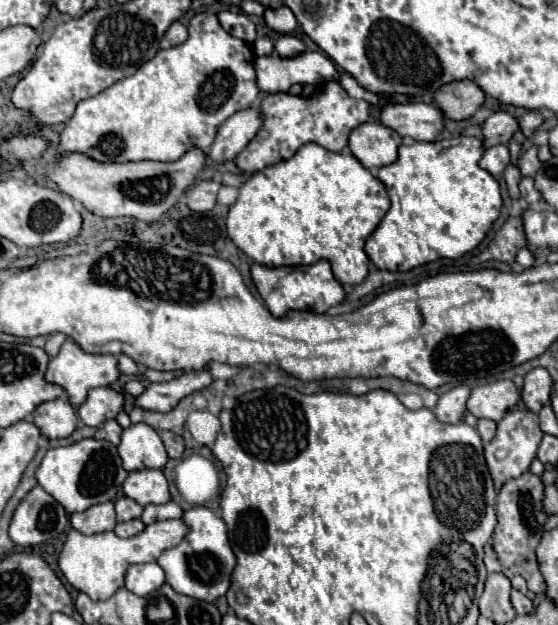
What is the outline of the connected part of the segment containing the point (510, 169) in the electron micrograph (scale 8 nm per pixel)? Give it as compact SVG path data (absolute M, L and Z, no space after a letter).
M510 163L504 171L505 180L508 187L509 195L512 199L518 199L520 196L519 181L521 173L516 165Z

